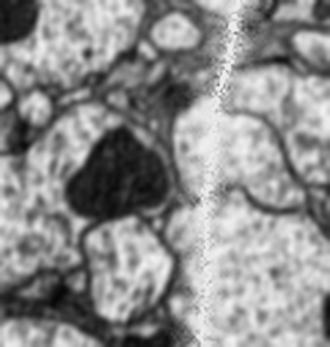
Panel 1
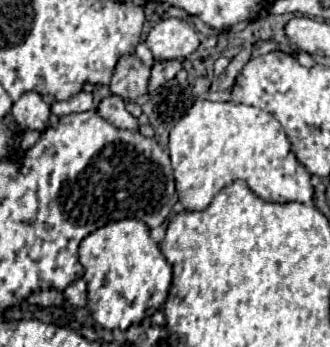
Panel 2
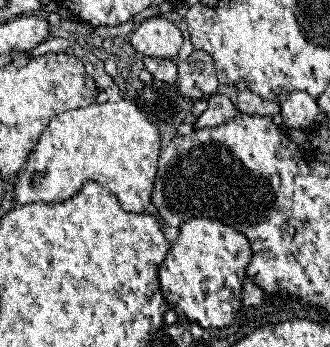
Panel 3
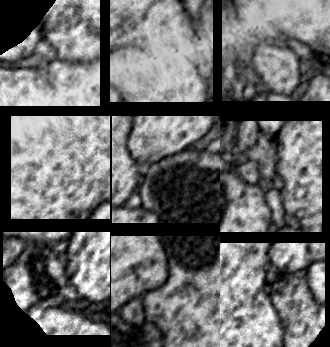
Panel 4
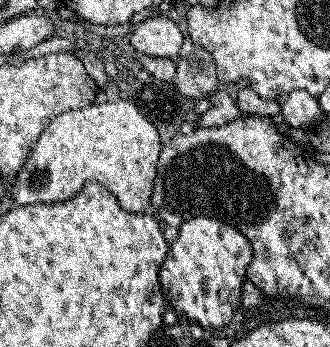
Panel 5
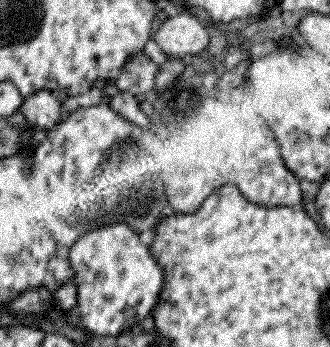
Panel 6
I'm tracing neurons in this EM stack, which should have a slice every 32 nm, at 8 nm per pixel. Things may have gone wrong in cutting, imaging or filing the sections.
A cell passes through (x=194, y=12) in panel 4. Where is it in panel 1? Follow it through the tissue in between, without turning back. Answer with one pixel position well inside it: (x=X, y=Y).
(x=273, y=51)

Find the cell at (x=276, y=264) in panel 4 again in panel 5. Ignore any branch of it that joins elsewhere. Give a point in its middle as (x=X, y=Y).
(x=302, y=109)

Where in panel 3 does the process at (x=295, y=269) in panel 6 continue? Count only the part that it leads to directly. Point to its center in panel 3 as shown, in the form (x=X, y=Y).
(x=57, y=294)

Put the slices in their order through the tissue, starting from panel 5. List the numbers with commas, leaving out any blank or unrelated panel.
5, 3, 2, 6, 1, 4

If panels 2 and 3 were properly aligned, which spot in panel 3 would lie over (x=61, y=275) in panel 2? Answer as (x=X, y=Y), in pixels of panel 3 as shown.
(x=268, y=275)

